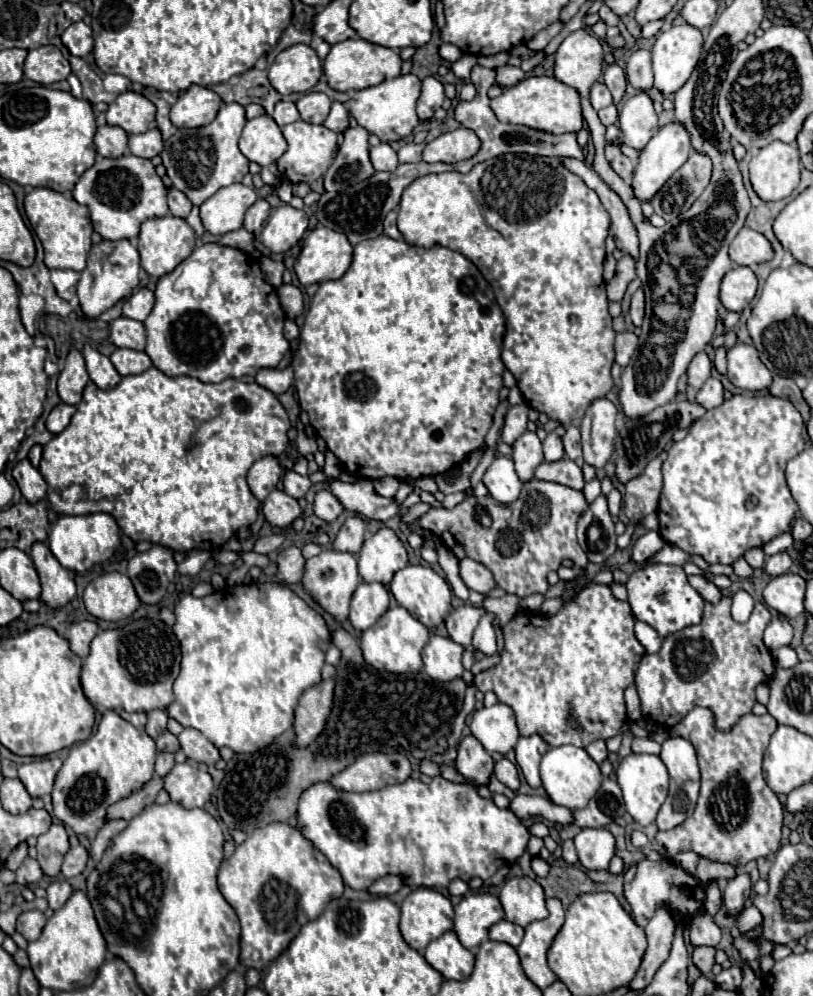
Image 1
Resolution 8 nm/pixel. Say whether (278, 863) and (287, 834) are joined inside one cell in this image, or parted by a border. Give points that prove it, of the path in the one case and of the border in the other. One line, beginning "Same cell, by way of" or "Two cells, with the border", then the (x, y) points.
Same cell, by way of (282, 849)

